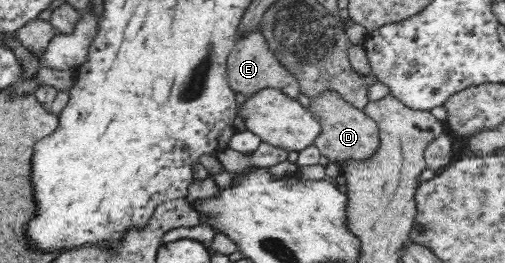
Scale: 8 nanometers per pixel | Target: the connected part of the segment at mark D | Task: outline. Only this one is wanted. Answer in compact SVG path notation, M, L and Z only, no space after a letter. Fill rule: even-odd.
M331 91L313 100L309 110L322 126L322 133L315 143L322 156L326 156L332 162L342 163L366 161L376 155L376 151L380 147L380 128L364 110L352 107L342 100L338 93Z

